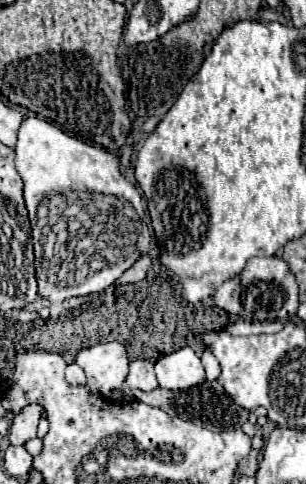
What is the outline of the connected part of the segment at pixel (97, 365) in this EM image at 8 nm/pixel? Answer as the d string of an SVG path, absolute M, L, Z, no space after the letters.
M119 341L99 343L89 349L83 349L75 361L87 375L85 387L105 397L113 389L121 389L129 371L127 345Z

